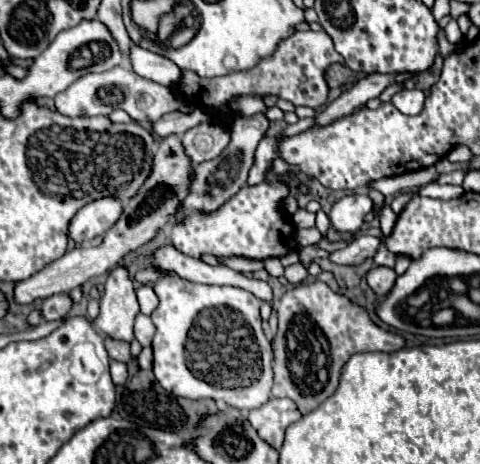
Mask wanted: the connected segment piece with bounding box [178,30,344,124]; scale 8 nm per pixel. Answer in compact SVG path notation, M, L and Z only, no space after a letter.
M296 30L286 40L282 40L282 44L278 44L278 52L274 52L274 56L268 56L266 60L258 60L258 64L246 72L230 72L230 76L202 80L198 74L184 70L178 90L192 104L198 104L202 108L206 106L214 110L216 114L222 114L222 120L226 118L226 124L232 118L228 110L228 102L240 94L258 94L258 96L276 94L284 100L290 100L294 106L318 108L320 104L326 102L326 96L328 96L324 70L334 62L344 64L342 56L334 50L332 38L324 30L320 32L312 32L312 30L298 32Z

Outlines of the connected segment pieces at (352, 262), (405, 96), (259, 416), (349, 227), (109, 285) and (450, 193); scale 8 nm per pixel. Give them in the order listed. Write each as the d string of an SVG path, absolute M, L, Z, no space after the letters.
M366 234L356 236L346 248L330 254L332 262L344 264L344 266L360 266L368 258L370 258L370 236Z
M402 90L400 94L396 94L392 98L392 104L402 112L402 114L408 114L408 116L416 116L422 112L424 108L424 92L422 90Z
M272 398L264 406L250 410L248 420L258 430L260 438L272 448L280 448L284 442L284 432L290 424L298 422L302 414L290 398Z
M352 194L338 200L328 212L330 226L336 232L356 234L364 224L364 216L372 210L372 200L366 194Z
M116 268L108 274L104 294L100 298L100 314L94 318L94 326L112 340L134 340L134 318L140 312L132 280L126 268Z
M428 184L420 188L422 196L436 198L436 200L452 200L452 198L458 198L462 192L464 192L462 186L452 186L452 184Z

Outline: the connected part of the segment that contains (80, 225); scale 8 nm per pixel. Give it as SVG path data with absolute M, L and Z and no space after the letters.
M100 198L82 206L68 224L68 236L82 244L104 234L122 214L122 202L118 198Z

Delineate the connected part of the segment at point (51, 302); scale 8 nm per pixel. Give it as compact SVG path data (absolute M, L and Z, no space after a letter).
M54 294L50 298L44 300L44 304L40 306L40 314L46 322L52 322L52 320L60 320L64 318L72 308L72 302L68 296L64 294Z

